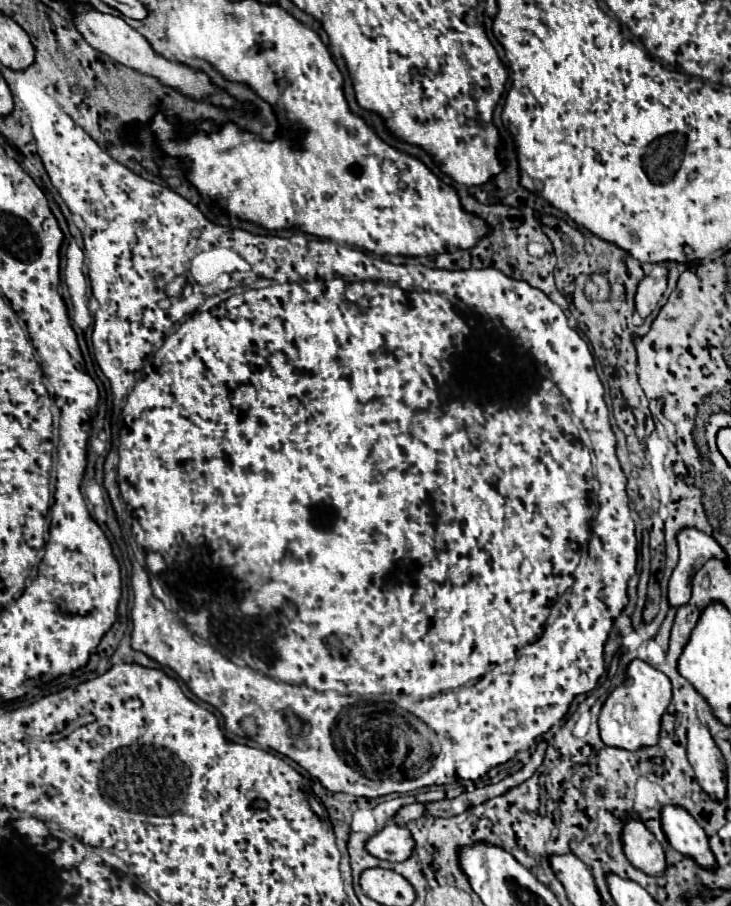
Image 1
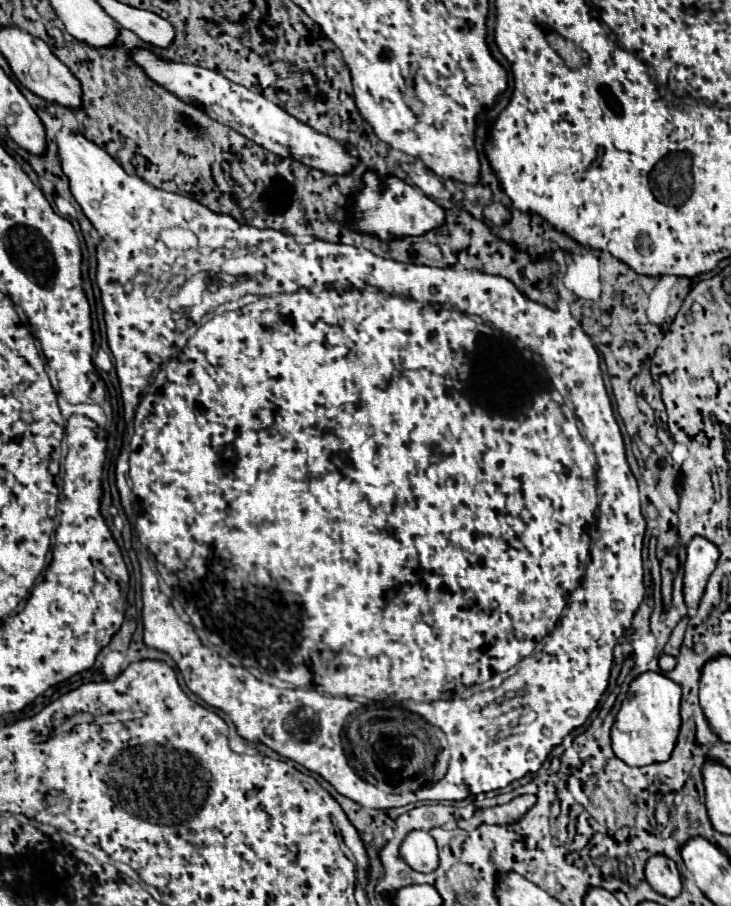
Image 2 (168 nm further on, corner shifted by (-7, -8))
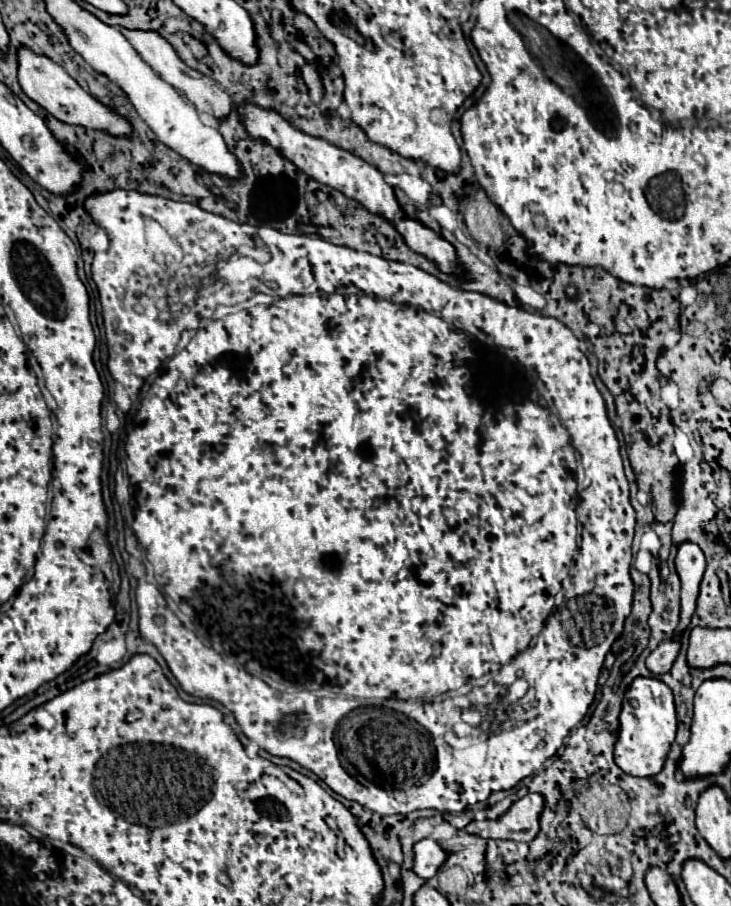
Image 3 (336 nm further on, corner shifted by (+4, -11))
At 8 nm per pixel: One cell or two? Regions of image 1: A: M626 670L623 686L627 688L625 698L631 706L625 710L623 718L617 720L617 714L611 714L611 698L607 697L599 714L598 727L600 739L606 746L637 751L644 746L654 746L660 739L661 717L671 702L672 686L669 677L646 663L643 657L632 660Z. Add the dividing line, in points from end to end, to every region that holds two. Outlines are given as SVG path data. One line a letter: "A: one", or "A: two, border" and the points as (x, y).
A: one

